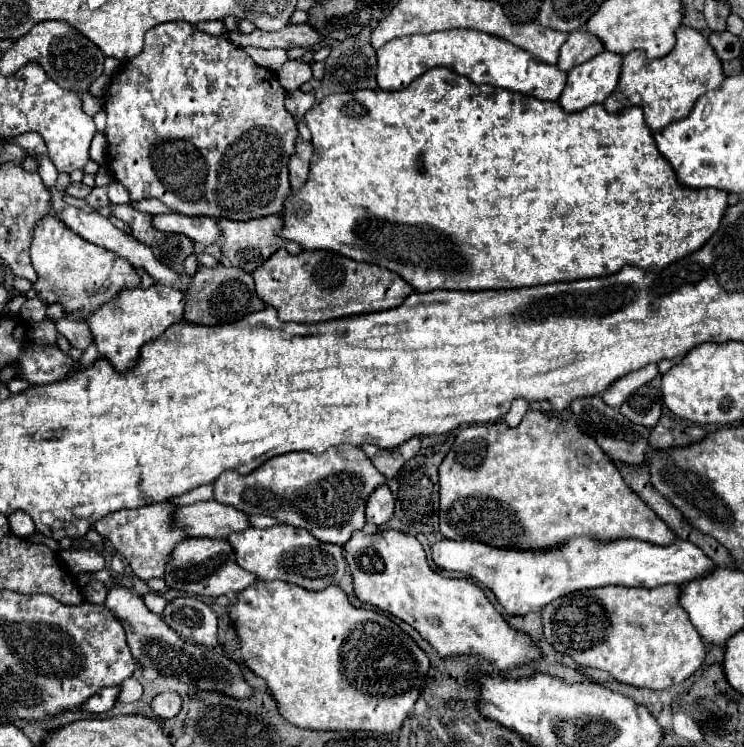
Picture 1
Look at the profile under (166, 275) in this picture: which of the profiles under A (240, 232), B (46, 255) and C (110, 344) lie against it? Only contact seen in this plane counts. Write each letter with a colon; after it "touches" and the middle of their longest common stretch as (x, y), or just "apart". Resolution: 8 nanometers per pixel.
A: apart
B: touches (94, 243)
C: touches (167, 285)

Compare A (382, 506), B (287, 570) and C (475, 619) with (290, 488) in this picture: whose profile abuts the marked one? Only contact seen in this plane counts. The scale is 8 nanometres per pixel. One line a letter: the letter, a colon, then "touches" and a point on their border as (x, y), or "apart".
A: touches (368, 497)
B: touches (310, 534)
C: touches (350, 536)

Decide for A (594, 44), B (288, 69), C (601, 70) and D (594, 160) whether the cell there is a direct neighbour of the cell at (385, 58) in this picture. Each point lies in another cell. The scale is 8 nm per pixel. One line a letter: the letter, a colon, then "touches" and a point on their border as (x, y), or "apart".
A: touches (560, 69)
B: apart
C: touches (563, 88)
D: touches (470, 82)

